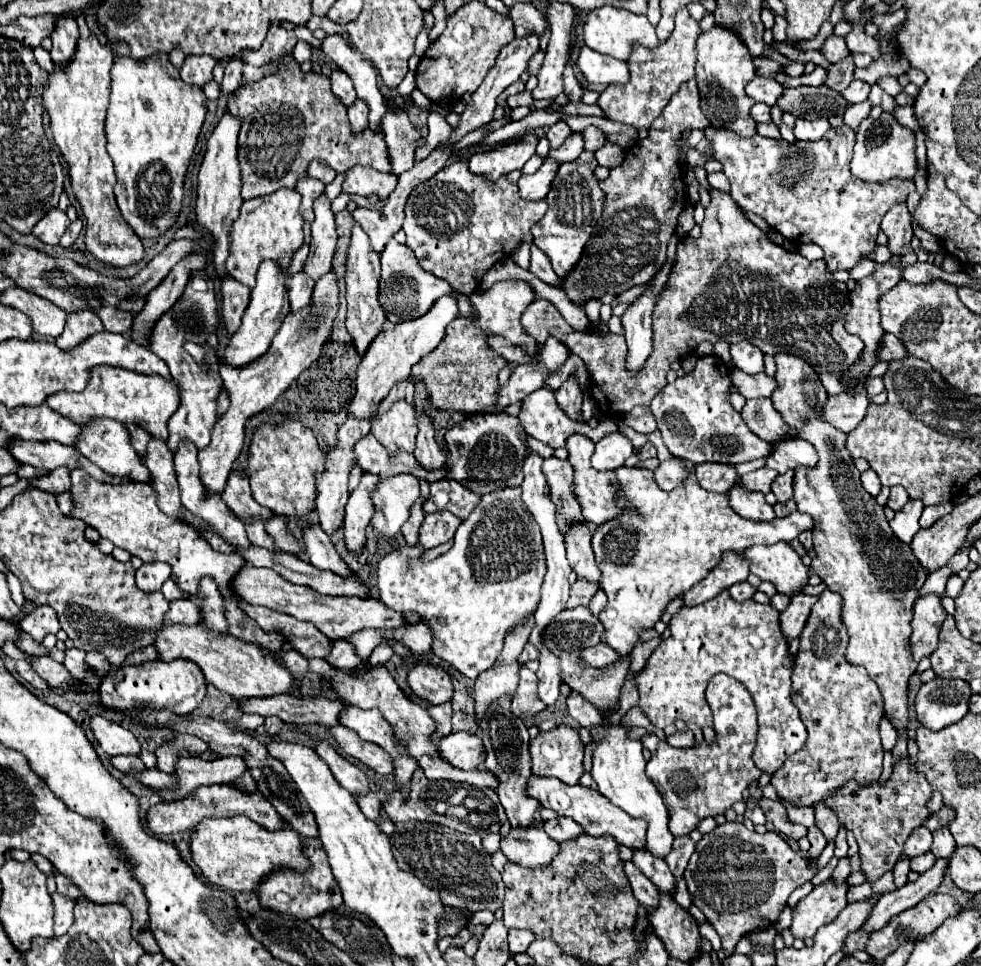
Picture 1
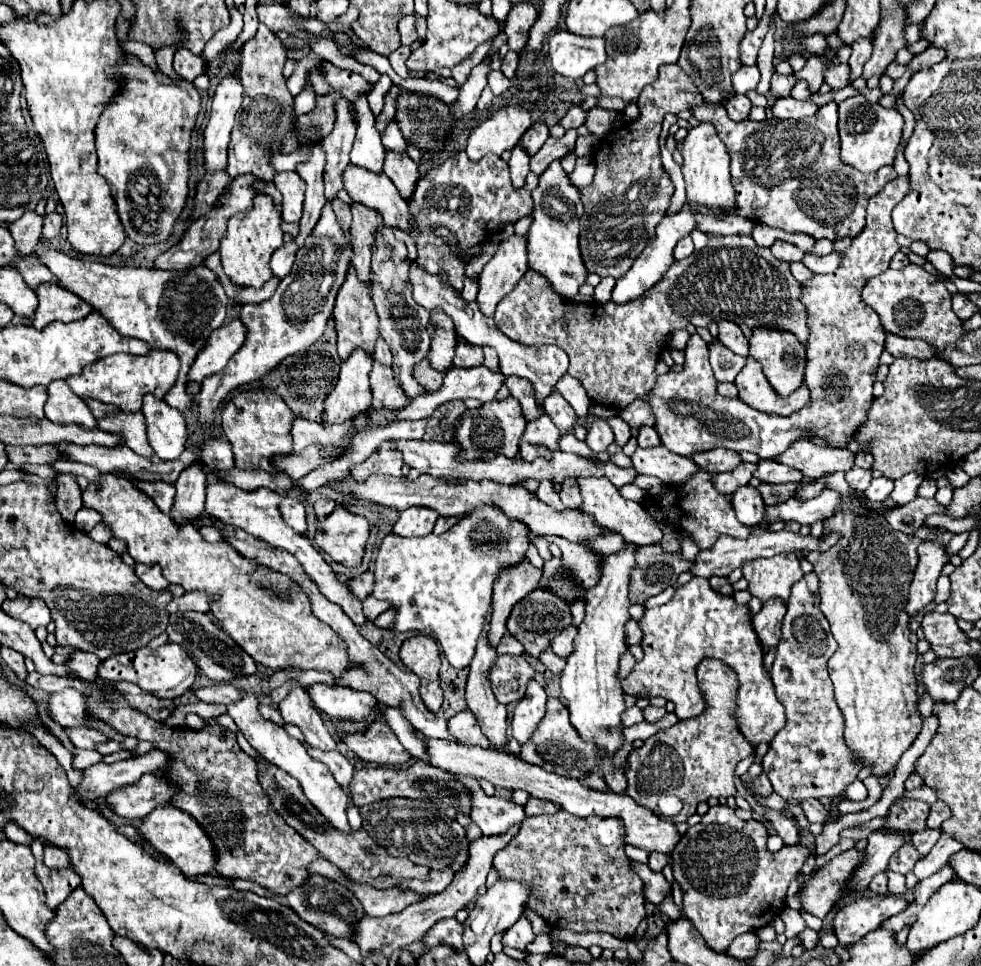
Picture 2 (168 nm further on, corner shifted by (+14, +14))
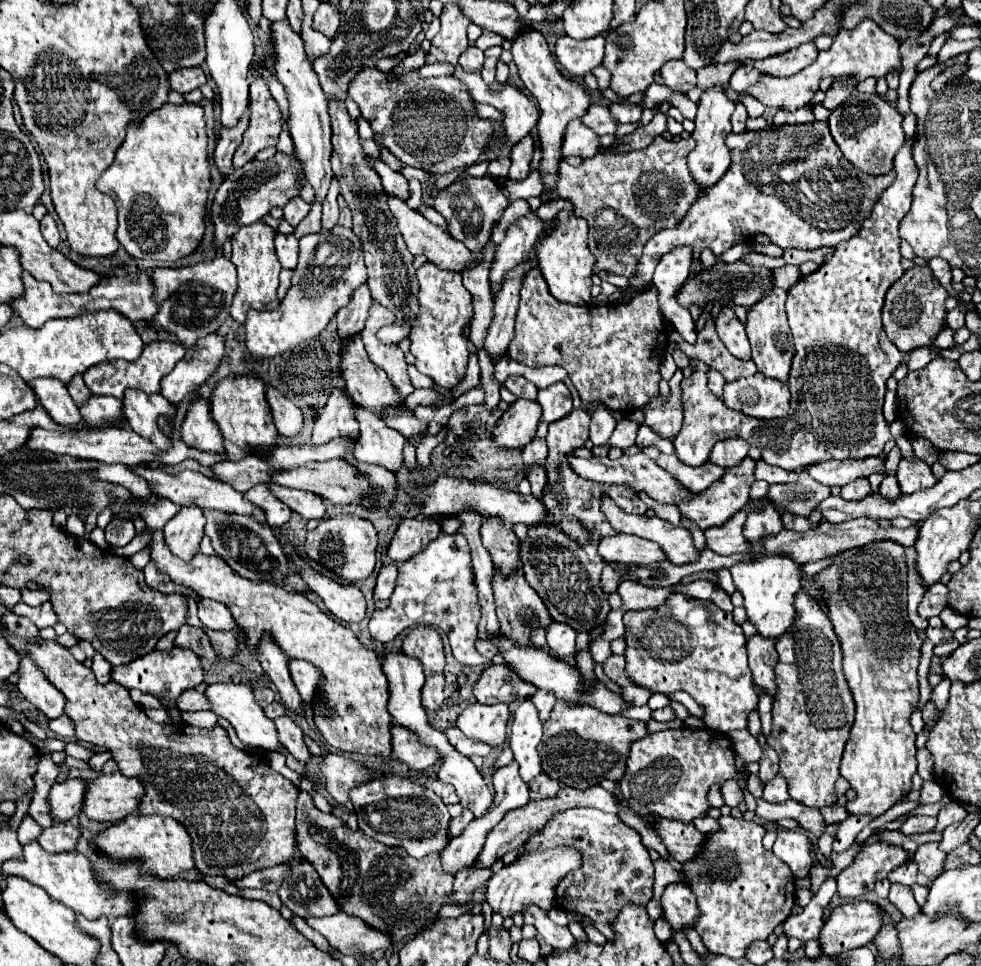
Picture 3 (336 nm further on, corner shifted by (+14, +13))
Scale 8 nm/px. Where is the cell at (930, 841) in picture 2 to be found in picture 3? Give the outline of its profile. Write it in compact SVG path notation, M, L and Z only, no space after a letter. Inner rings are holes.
M926 842L924 846L920 846L916 850L914 860L918 864L918 882L922 886L932 882L942 872L944 858L946 858L946 854L938 848L936 842Z

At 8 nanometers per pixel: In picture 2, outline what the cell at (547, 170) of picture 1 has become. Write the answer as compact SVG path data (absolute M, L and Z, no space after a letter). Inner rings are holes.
M568 129L562 139L550 137L550 139L542 145L542 149L540 149L534 157L530 157L530 171L534 171L536 175L540 175L552 161L562 159L564 155L568 155L570 151L574 151L576 139L578 139L576 129Z

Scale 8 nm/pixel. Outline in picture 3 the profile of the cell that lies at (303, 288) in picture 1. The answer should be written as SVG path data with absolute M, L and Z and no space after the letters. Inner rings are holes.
M276 234L276 254L278 260L282 264L282 268L296 268L298 262L298 240L294 238L294 234L284 236L284 234Z

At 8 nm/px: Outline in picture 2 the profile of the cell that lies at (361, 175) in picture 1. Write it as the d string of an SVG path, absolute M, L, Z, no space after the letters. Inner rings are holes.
M348 165L344 171L344 189L354 201L376 209L388 227L398 227L404 233L416 229L408 203L400 197L396 185L392 185L392 181L382 173L376 175L368 169Z

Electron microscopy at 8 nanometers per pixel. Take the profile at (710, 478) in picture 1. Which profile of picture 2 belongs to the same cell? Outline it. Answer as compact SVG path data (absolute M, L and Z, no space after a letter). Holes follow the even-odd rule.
M712 449L712 451L704 451L704 453L696 453L692 457L696 461L696 465L700 465L700 469L708 471L708 473L724 473L724 471L732 471L736 469L742 459L736 451L730 449Z

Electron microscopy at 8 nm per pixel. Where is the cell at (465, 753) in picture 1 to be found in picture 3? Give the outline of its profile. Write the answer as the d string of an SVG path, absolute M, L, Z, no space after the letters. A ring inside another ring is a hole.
M480 702L468 706L456 720L456 726L472 740L486 742L488 746L500 746L506 740L508 706L494 704L484 706Z

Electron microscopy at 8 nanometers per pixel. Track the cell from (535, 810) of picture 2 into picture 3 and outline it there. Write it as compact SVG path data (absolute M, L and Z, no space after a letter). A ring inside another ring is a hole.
M538 774L530 784L530 800L544 800L554 798L560 792L560 784L546 774Z

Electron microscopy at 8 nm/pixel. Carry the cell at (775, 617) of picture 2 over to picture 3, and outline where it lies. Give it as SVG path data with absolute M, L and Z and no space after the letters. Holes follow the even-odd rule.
M758 632L750 636L746 648L748 648L748 658L750 658L750 670L754 676L754 682L758 688L768 690L774 696L774 666L776 666L776 638L764 638Z

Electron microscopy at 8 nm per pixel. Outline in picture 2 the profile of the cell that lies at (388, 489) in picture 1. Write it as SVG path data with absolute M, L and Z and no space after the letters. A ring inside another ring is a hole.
M384 441L366 461L352 465L350 475L356 481L364 481L370 475L394 475L402 477L402 453L396 449L394 441Z

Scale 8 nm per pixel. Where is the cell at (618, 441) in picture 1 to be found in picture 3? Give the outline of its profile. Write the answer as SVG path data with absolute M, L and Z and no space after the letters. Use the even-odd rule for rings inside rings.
M598 408L596 412L592 412L592 422L590 422L590 440L594 446L604 446L608 444L612 432L616 428L616 418L604 410Z

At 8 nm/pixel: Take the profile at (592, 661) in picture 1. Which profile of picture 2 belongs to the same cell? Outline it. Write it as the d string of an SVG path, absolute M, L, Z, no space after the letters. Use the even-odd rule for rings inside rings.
M570 625L568 629L564 629L564 633L560 633L556 639L552 639L552 651L556 653L556 655L560 655L560 657L568 657L568 653L572 653L572 641L574 641L574 637L576 637L576 633L578 633L578 629L574 627L574 625Z

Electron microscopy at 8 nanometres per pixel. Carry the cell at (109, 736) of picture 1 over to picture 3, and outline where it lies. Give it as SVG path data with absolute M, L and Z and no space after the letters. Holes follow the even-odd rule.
M22 656L18 674L20 674L18 690L28 702L32 702L50 720L52 718L60 718L64 714L64 708L66 708L64 694L60 690L56 690L44 678L44 674L40 674L40 670L36 670L36 666L34 666L34 662L30 658Z

